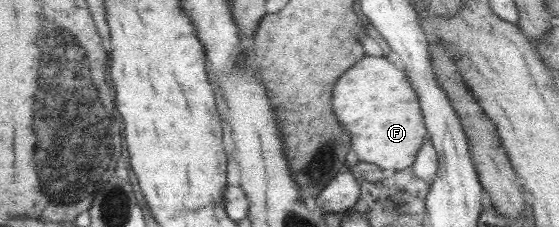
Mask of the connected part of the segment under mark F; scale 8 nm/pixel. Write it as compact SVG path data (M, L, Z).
M364 56L338 80L334 86L334 115L340 121L344 130L350 132L352 150L356 152L359 161L364 161L380 167L382 170L409 170L418 154L418 150L428 137L424 126L422 111L416 91L410 85L404 71L390 63L386 57Z

